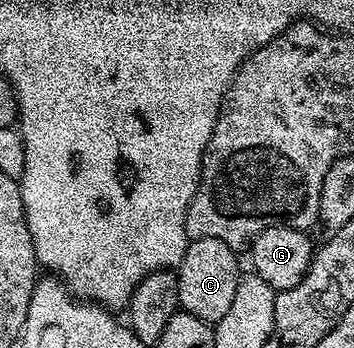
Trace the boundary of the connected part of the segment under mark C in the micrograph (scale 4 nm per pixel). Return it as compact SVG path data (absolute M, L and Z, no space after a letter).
M213 237L190 240L185 257L179 263L179 305L193 317L216 325L225 317L236 296L237 283L241 276L236 252L225 241Z

